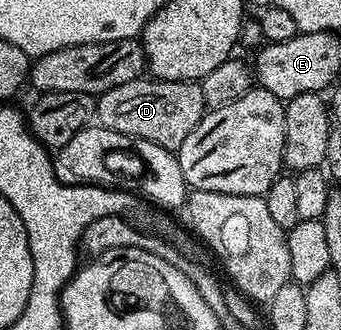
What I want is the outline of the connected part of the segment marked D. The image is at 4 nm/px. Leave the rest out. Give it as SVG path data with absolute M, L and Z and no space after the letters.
M137 78L103 92L96 101L95 119L101 128L146 138L146 142L158 142L158 146L176 152L190 138L190 130L198 126L205 111L204 95L197 81Z

